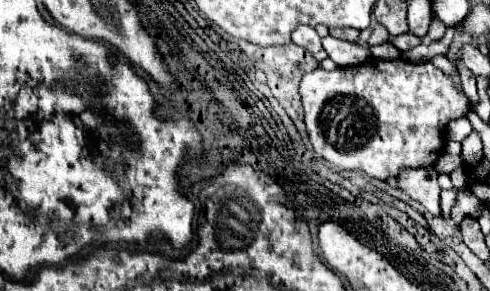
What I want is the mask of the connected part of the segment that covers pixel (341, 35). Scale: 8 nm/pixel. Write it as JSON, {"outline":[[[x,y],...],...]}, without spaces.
{"outline":[[[330,29],[330,35],[336,39],[344,39],[344,41],[358,41],[360,31],[358,29]]]}

